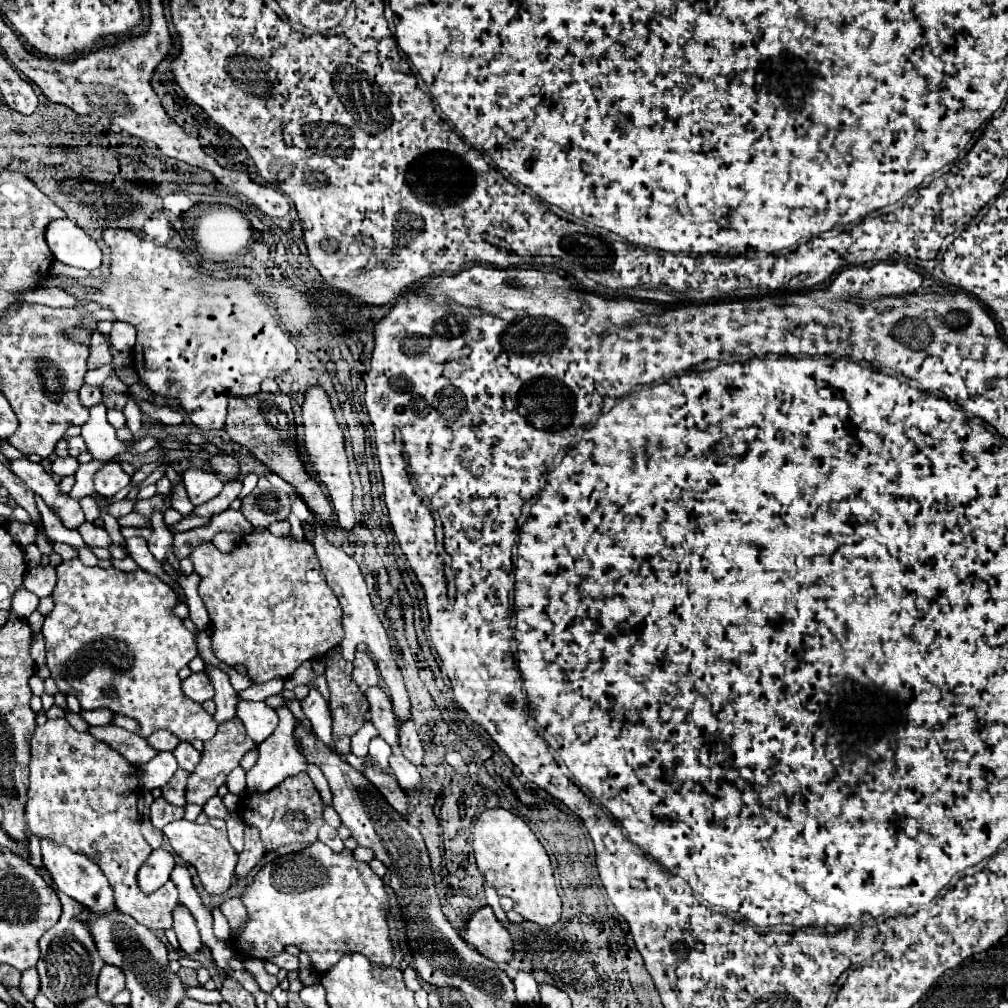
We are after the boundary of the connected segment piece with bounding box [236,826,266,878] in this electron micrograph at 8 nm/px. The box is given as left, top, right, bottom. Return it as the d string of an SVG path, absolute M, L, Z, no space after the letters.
M246 826L244 830L244 850L240 854L240 860L236 864L236 876L244 878L262 858L264 854L264 844L260 842L260 832L252 826Z

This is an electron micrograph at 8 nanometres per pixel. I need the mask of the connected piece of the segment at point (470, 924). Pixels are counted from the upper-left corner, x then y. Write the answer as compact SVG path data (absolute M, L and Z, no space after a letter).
M490 906L478 908L464 924L460 936L496 964L512 960L512 938Z

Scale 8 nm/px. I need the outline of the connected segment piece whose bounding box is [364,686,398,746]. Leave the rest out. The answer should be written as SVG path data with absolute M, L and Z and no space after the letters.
M378 686L368 688L364 694L370 702L370 720L374 728L390 746L398 746L398 724L392 712L390 698Z

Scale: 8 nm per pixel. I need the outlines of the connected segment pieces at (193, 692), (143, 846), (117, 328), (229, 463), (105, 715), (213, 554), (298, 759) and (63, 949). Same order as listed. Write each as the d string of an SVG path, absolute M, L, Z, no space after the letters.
M196 672L190 674L186 680L182 680L182 690L188 698L196 700L196 702L206 702L212 700L212 682L208 682L208 674L204 672Z
M66 718L48 720L36 726L30 750L32 762L26 802L30 832L92 858L110 880L120 912L152 930L168 930L172 926L172 910L178 904L176 886L160 888L152 896L144 896L136 884L136 872L152 852L150 844L140 836L140 816L136 810L140 788L136 766L130 766L130 762L120 758L118 752L92 734L76 732Z
M114 322L112 332L108 334L108 342L118 352L130 352L136 344L136 330L128 322Z
M218 452L210 458L210 464L216 474L224 476L224 480L232 480L238 474L238 460L228 452Z
M94 710L94 712L80 712L80 716L90 726L104 726L104 724L114 724L116 714L112 710Z
M268 530L250 532L232 552L220 552L212 542L204 542L188 556L194 572L200 576L198 594L210 614L212 650L228 666L244 664L254 684L274 678L290 678L304 660L324 656L332 646L342 642L342 608L336 594L326 584L320 562L310 542L296 542L290 536L278 538Z
M276 708L278 712L278 718L280 718L280 724L278 728L272 732L270 738L266 738L258 748L260 748L260 758L258 762L254 764L252 770L246 772L246 790L242 792L242 796L248 796L248 794L254 794L254 792L268 792L272 790L274 786L278 786L284 778L292 776L292 774L298 774L298 772L304 772L306 770L306 760L298 754L296 750L296 740L294 740L294 716L288 708Z
M54 882L50 886L62 902L62 916L58 924L40 938L42 956L36 968L40 974L40 992L56 1006L64 1006L66 1002L80 1002L84 998L96 996L96 978L104 966L104 960L100 958L96 944L92 942L92 934L88 934L88 922L80 922L80 910L86 908L68 898Z

